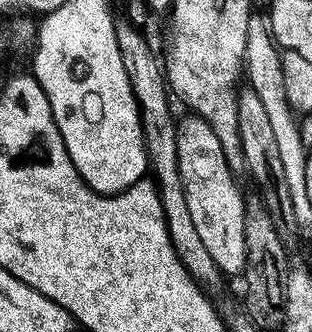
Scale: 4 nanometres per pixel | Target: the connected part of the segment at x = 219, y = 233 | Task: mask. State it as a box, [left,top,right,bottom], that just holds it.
[177,116,246,276]

